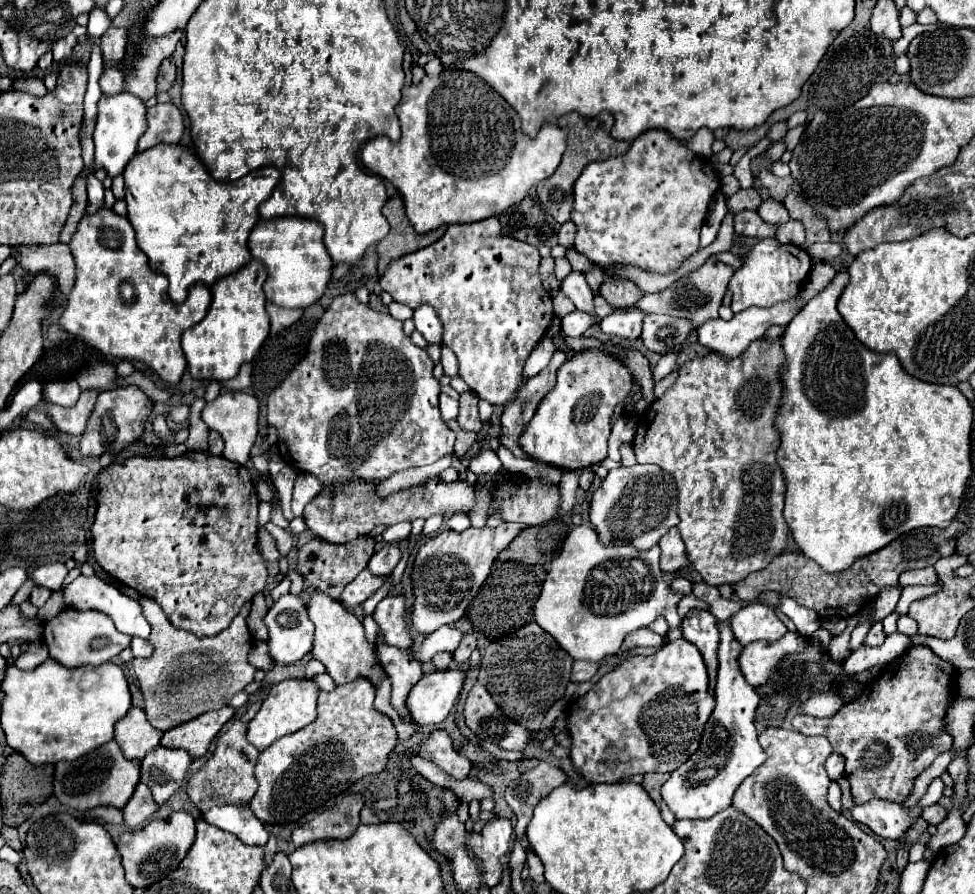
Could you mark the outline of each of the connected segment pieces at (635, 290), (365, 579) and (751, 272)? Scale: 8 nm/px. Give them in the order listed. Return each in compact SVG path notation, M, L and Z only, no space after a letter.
M609 277L603 281L599 293L611 307L629 307L635 305L639 297L643 297L641 289L633 281L621 277Z
M363 569L341 593L341 605L349 611L359 607L365 599L369 599L379 587L383 585L383 577L371 575L367 569Z
M757 239L757 243L741 257L741 267L735 269L729 291L733 295L731 311L739 313L749 307L771 307L779 301L793 297L799 287L807 281L811 271L811 257L803 247L795 245L781 245L777 239Z

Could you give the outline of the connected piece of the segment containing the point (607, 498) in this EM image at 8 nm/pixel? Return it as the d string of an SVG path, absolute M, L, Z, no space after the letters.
M647 463L609 471L601 487L593 491L589 521L605 545L633 545L641 551L651 549L671 527L679 523L673 477L661 467Z

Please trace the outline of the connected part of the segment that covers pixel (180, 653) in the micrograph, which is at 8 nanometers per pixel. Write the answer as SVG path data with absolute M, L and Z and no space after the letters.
M141 597L139 605L143 607L143 615L151 625L149 643L155 647L155 651L147 659L135 657L133 669L145 699L147 721L153 727L167 731L197 715L221 709L235 693L243 691L243 687L253 681L257 669L247 661L251 635L245 623L251 603L245 603L233 623L213 637L195 637L189 631L175 629L165 617L163 609L151 599Z

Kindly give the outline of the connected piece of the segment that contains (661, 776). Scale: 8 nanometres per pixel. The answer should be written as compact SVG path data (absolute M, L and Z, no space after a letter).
M647 773L647 775L643 777L643 787L645 787L645 791L649 793L649 797L651 797L657 805L661 805L659 789L661 789L661 785L663 785L667 779L669 779L669 773Z

